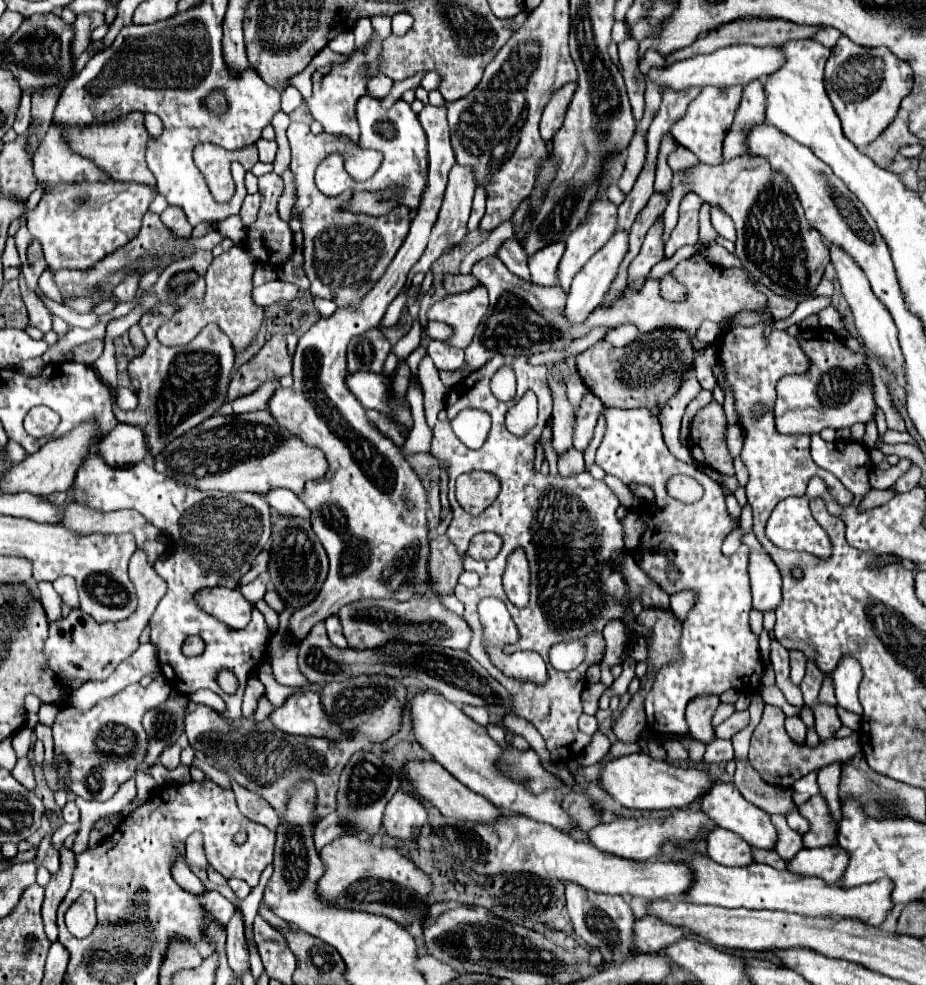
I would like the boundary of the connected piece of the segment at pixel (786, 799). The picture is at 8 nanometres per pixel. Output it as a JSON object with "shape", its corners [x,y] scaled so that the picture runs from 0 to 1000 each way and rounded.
{"shape":[[[795,773],[795,787],[793,787],[793,797],[797,803],[816,819],[825,821],[827,825],[853,825],[860,823],[860,815],[855,811],[853,801],[847,799],[836,799],[829,797],[821,791],[821,787],[810,779],[810,775]]]}

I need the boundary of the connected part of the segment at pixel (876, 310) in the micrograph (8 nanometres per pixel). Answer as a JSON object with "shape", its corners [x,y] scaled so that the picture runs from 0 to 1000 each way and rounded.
{"shape":[[[896,247],[894,249],[896,253],[896,265],[905,277],[905,285],[907,285],[907,291],[909,291],[909,297],[920,314],[920,320],[922,320],[922,330],[924,330],[924,336],[927,336],[927,342],[929,346],[933,348],[933,352],[944,360],[948,362],[959,379],[963,379],[965,383],[968,381],[976,381],[976,360],[974,360],[974,354],[970,350],[970,334],[959,318],[959,314],[955,312],[955,308],[950,308],[950,304],[946,304],[940,287],[937,287],[937,281],[935,277],[924,269],[924,265],[907,251],[907,249],[901,249]]]}

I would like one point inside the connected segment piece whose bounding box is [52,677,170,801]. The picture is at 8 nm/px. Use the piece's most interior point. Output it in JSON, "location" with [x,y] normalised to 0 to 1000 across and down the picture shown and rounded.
{"location":[113,756]}

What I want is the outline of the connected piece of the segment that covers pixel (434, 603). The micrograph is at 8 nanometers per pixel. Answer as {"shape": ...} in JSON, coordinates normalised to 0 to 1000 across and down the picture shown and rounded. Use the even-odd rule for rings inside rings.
{"shape":[[[445,606],[436,612],[428,608],[391,608],[378,614],[378,618],[367,618],[371,647],[378,657],[400,659],[406,655],[415,655],[421,649],[436,649],[445,653],[469,653],[488,659],[505,659],[510,649],[510,637],[495,624],[490,624],[482,614],[473,608],[456,608]]]}

